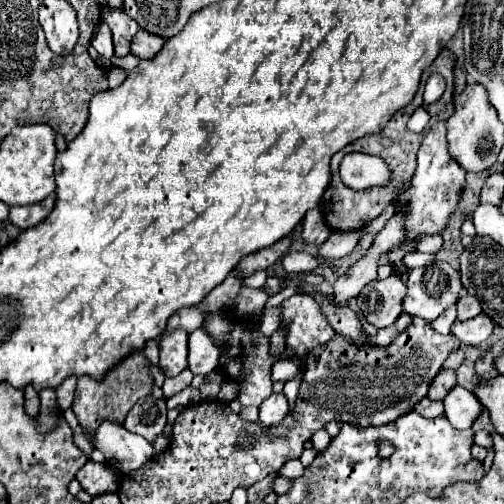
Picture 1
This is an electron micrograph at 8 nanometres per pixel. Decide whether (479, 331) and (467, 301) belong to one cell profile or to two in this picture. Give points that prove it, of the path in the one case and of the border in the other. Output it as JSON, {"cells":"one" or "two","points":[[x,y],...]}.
{"cells":"two","points":[[457,319],[464,321],[470,318],[475,318],[476,316],[478,316],[478,314],[482,313]]}

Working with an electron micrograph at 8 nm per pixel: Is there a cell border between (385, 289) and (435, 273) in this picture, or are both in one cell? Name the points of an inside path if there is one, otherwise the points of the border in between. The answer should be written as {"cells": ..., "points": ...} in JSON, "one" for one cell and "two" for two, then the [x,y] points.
{"cells":"two","points":[[403,311],[402,302],[407,292],[405,280]]}

